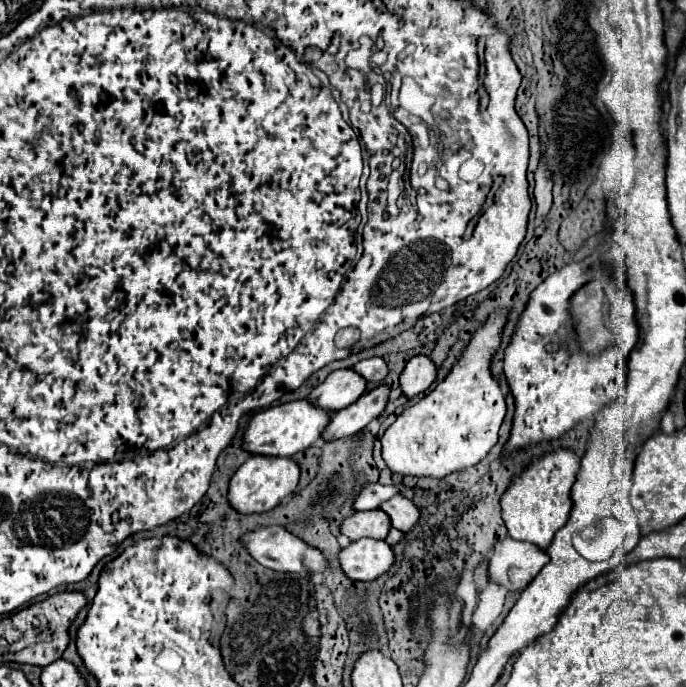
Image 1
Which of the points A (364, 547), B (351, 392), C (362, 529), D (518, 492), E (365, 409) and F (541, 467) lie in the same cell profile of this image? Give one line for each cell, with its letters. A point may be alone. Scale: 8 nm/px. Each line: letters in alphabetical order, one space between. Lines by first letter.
A
B
C
D F
E

